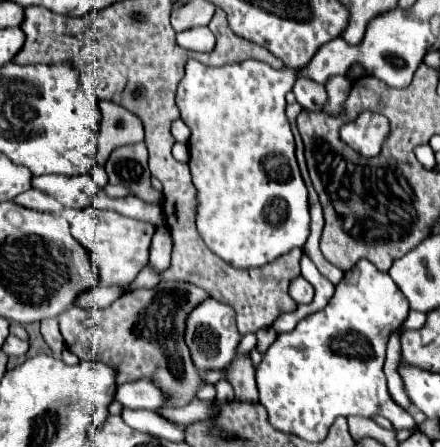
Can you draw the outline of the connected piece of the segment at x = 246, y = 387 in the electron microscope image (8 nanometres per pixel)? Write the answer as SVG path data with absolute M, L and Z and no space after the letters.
M251 355L237 357L227 369L223 371L207 371L205 379L209 383L217 383L219 379L229 379L235 389L237 401L257 401L257 387L255 387L255 367Z

